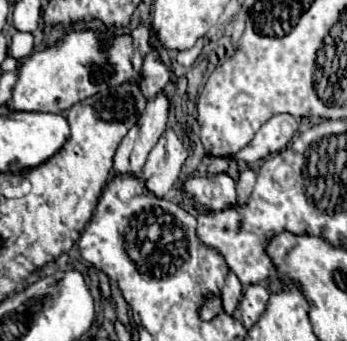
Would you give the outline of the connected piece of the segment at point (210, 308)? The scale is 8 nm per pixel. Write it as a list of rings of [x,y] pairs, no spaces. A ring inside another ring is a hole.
[[[207,297],[205,305],[201,307],[201,317],[203,319],[213,319],[221,311],[221,299],[219,297]]]

